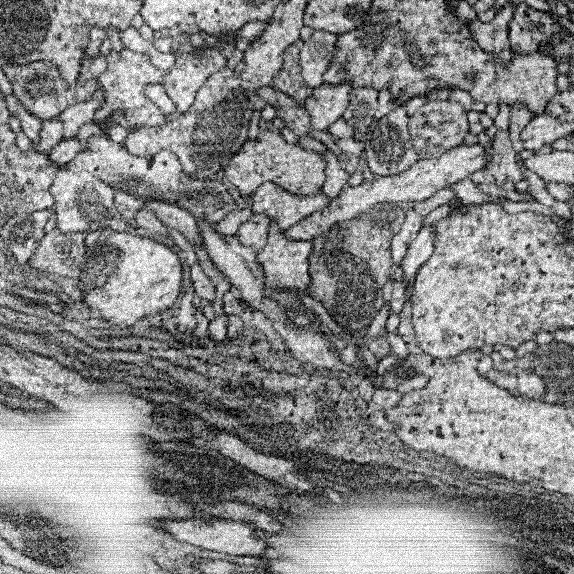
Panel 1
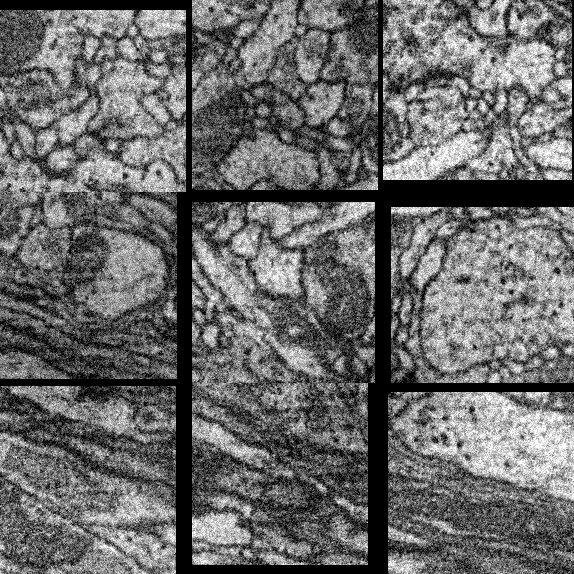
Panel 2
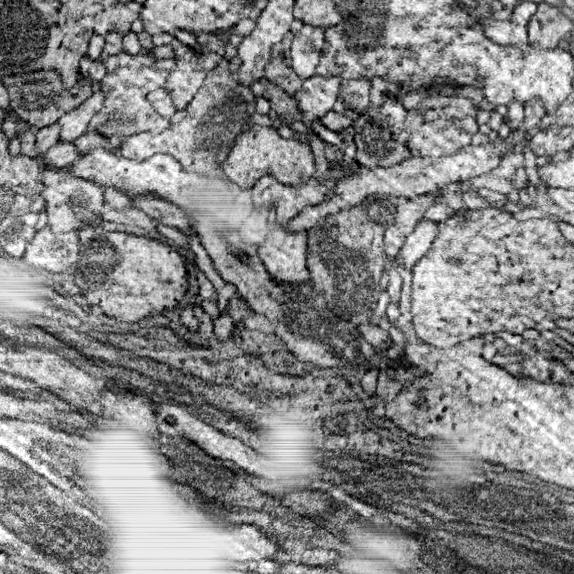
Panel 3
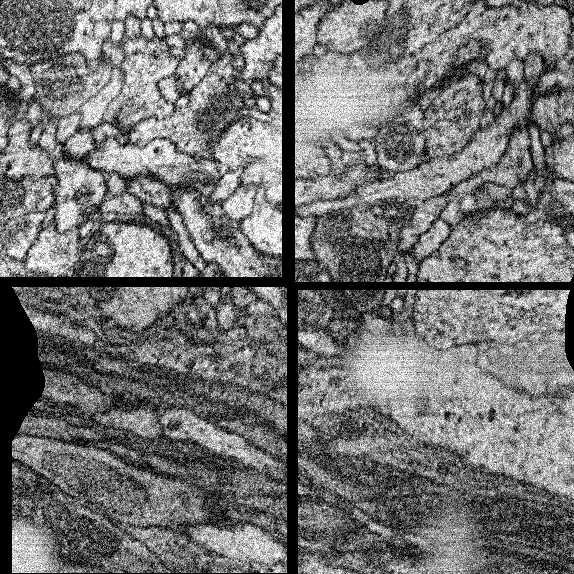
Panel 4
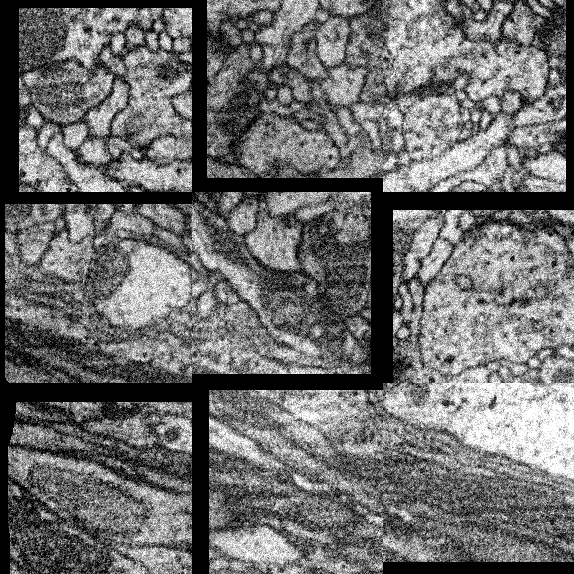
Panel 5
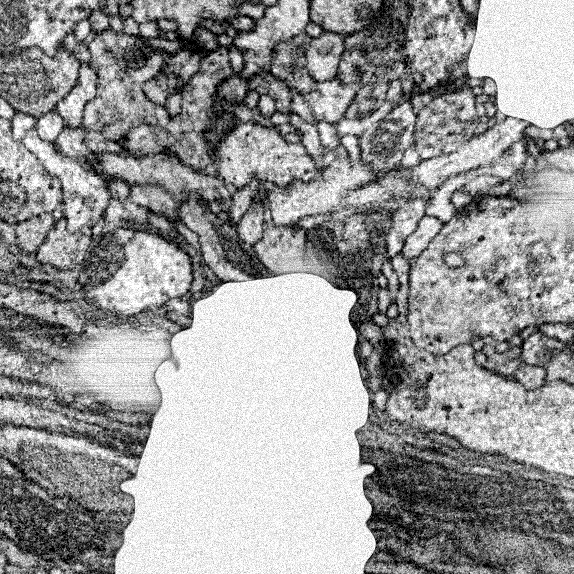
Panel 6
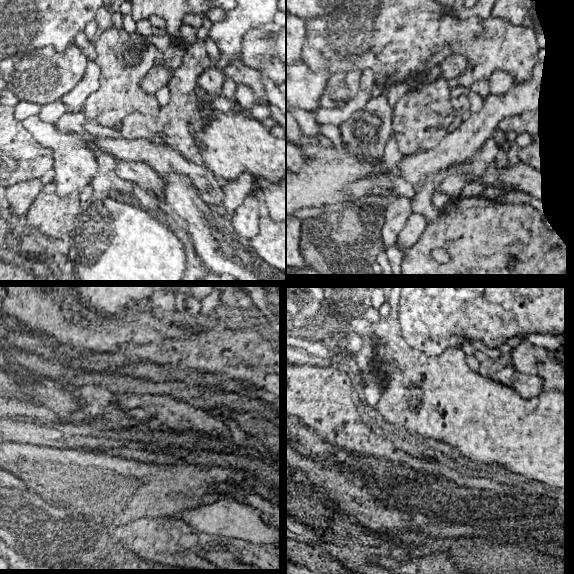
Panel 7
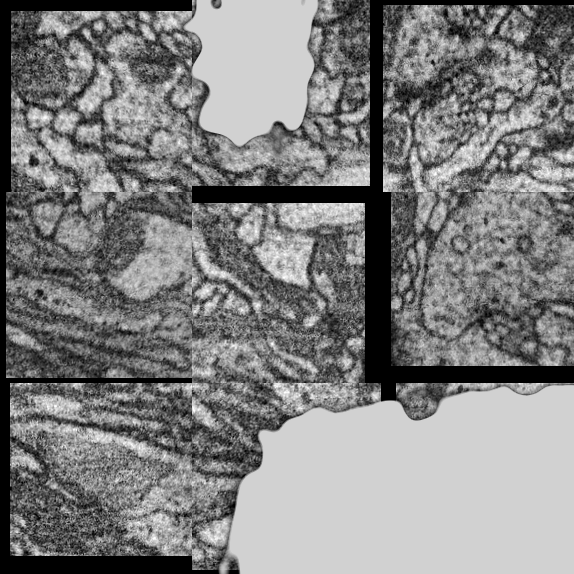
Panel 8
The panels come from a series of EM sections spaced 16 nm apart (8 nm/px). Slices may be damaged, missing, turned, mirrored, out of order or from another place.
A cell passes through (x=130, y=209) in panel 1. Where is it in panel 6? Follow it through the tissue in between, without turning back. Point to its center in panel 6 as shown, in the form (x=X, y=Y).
(x=118, y=191)

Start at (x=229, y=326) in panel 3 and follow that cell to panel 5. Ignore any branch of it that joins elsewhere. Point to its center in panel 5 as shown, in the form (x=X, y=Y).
(x=207, y=302)

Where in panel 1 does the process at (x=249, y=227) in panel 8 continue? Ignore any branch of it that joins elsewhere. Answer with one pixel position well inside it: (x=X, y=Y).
(x=253, y=234)

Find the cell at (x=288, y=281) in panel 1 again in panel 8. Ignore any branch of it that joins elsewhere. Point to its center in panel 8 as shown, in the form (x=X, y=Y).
(x=285, y=255)

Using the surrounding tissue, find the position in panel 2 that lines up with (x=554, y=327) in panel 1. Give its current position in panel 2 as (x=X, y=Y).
(x=562, y=342)

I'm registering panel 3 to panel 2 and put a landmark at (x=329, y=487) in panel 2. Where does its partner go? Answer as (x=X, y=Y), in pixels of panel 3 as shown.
(x=344, y=492)

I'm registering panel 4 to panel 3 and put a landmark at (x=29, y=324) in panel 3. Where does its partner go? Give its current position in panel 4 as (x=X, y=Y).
(x=44, y=345)

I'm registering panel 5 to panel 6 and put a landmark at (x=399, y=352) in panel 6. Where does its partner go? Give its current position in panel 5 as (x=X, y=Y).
(x=406, y=372)

